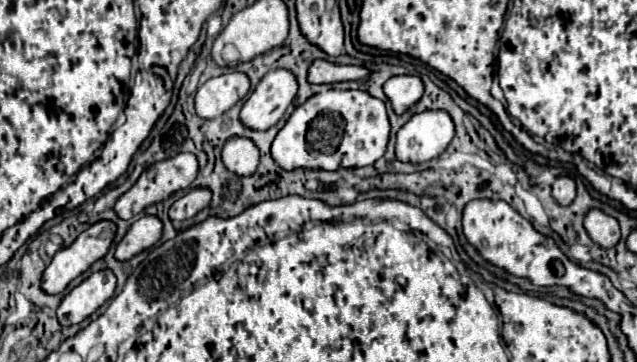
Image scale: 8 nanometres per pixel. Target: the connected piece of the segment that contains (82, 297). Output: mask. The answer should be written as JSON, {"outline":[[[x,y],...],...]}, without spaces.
{"outline":[[[110,268],[92,272],[84,282],[72,288],[58,306],[58,320],[62,326],[80,324],[92,312],[96,312],[116,288],[116,276]]]}

